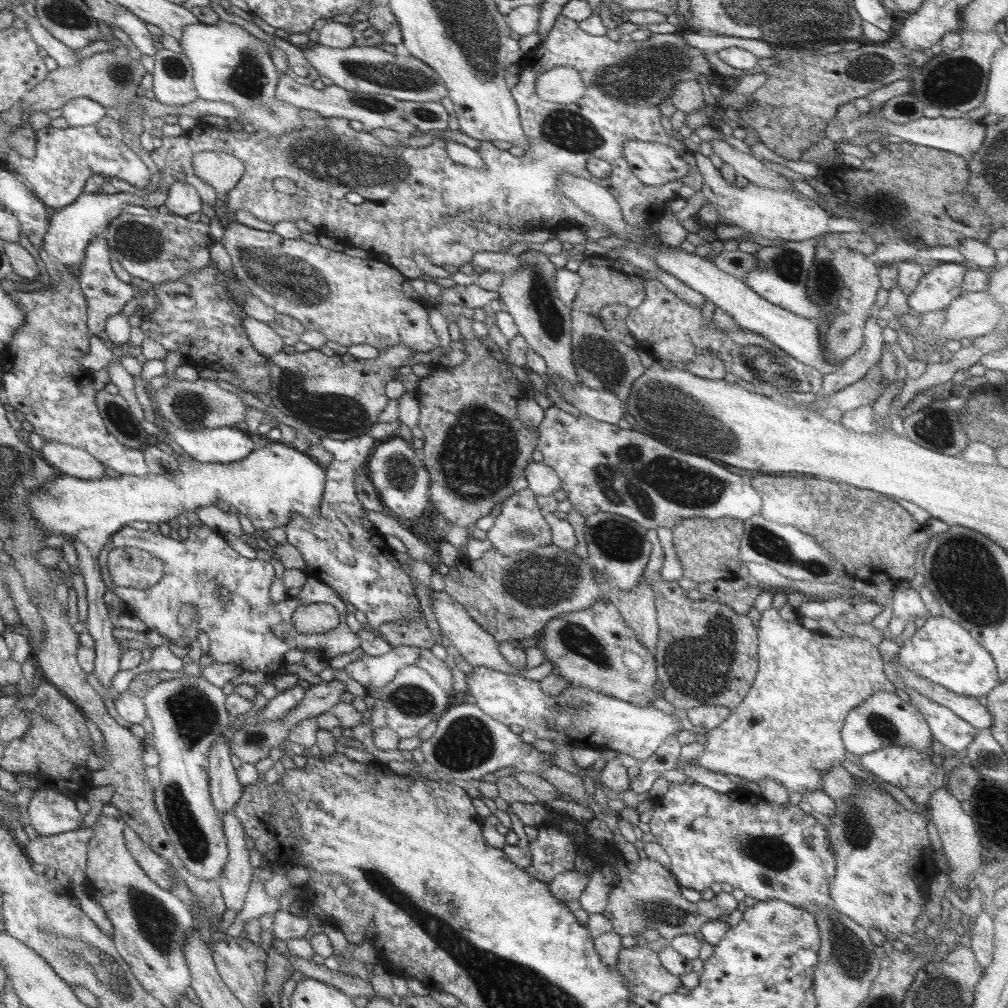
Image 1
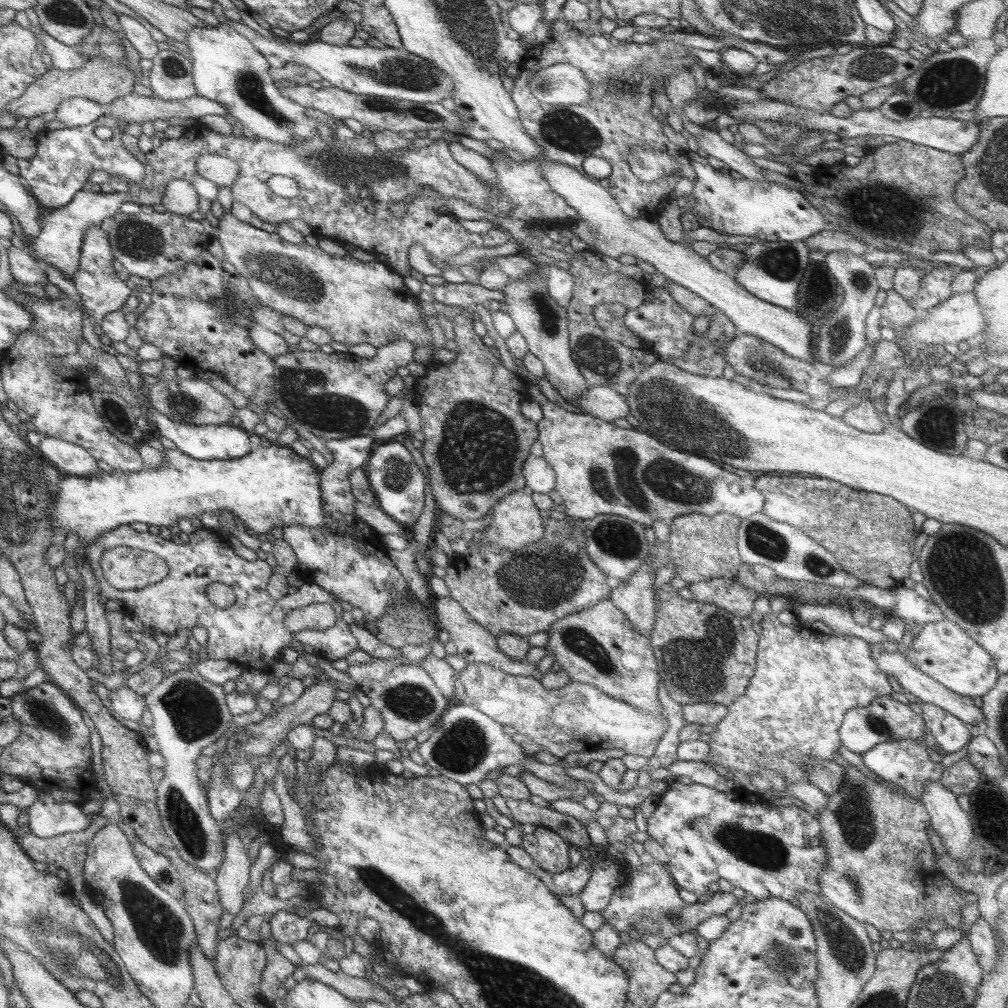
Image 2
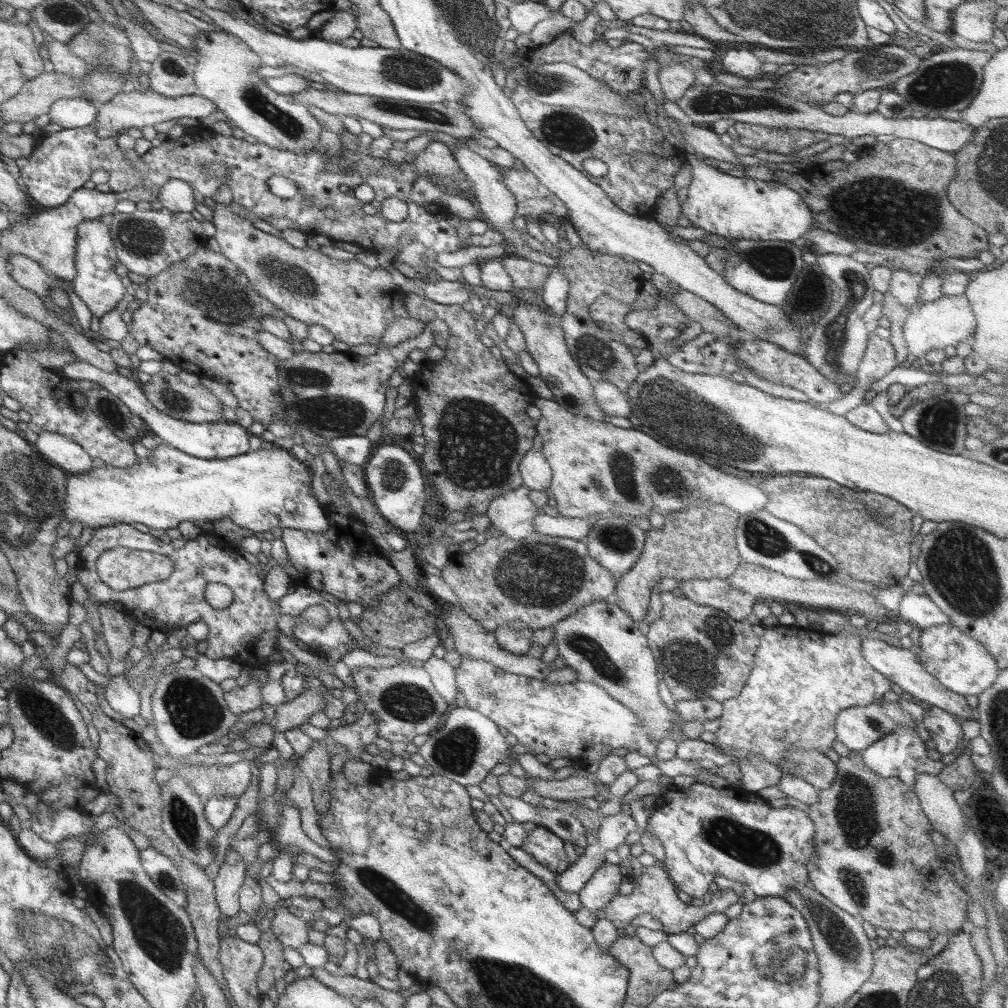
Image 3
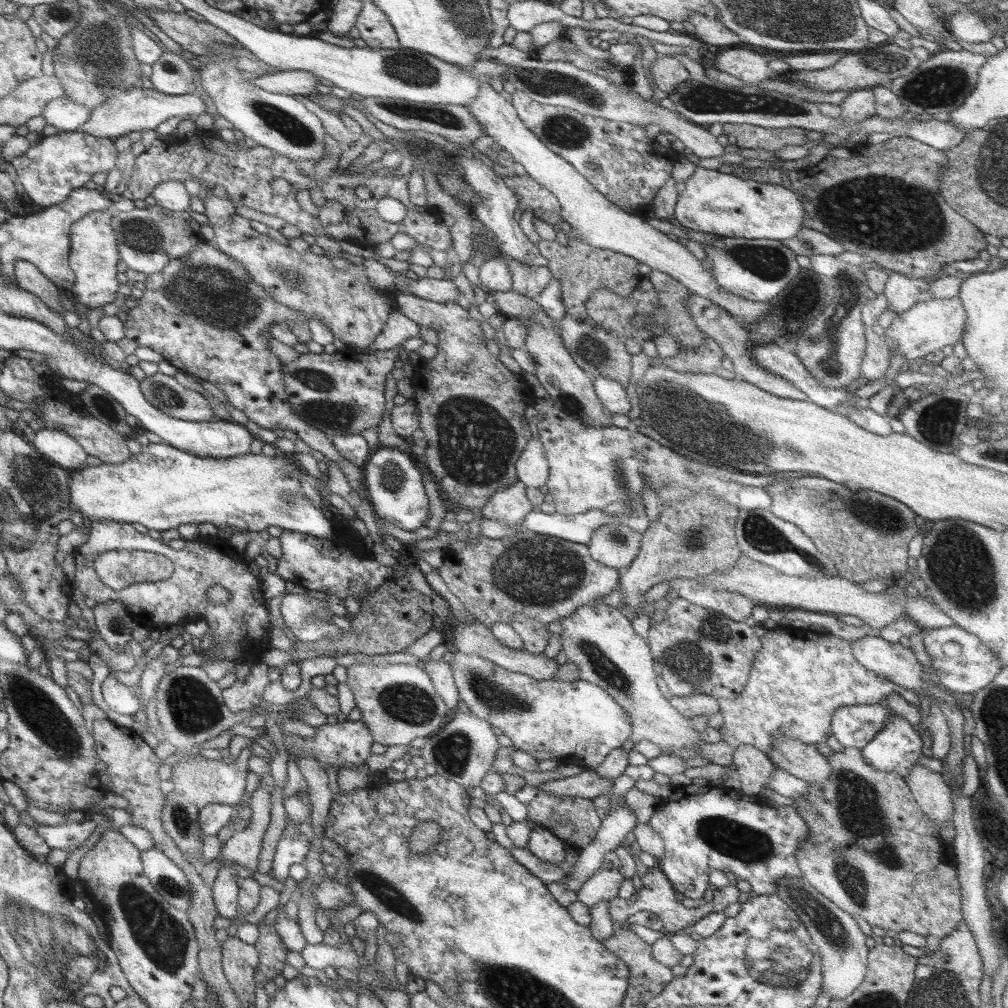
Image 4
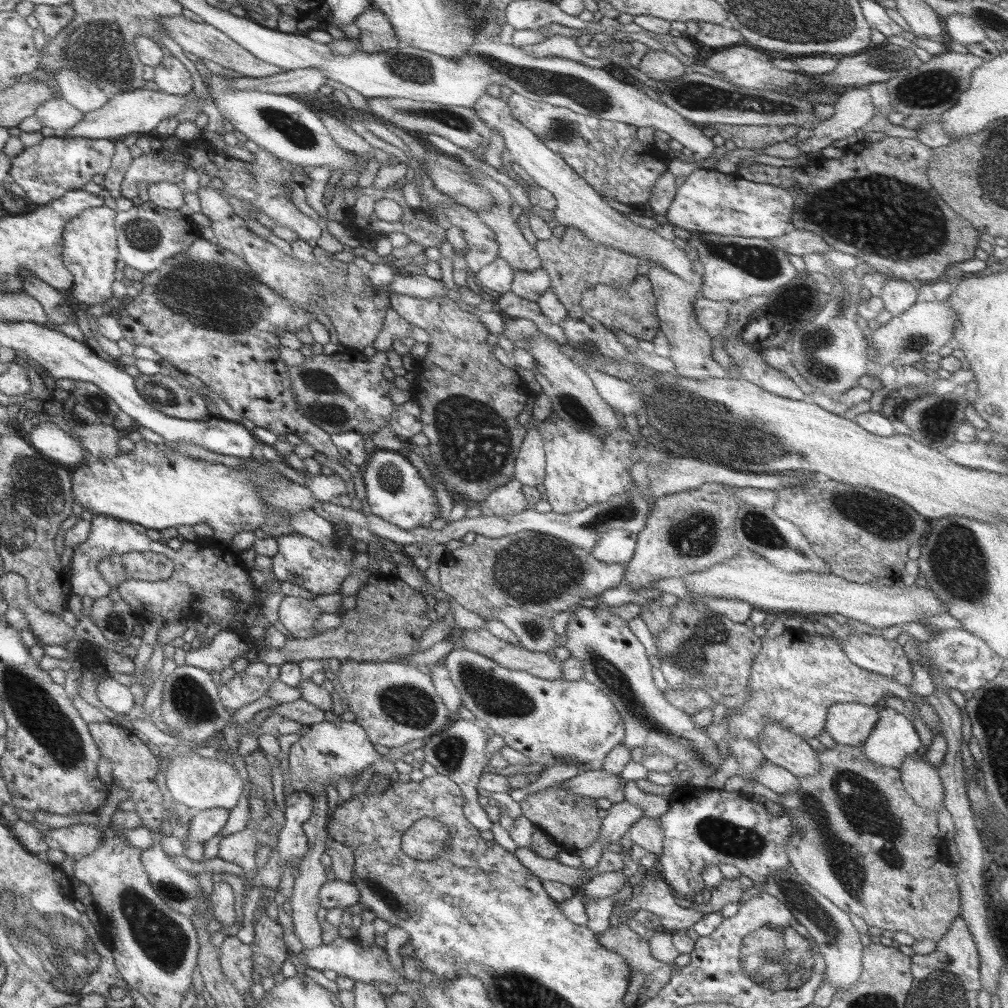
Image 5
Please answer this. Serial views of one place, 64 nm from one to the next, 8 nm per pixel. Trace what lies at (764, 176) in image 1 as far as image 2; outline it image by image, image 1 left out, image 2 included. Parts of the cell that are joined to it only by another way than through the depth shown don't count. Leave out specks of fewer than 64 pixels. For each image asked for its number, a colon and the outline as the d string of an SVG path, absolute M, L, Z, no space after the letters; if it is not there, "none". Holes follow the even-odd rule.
2: M701 130L697 136L691 136L689 134L689 140L695 140L697 144L697 150L705 152L707 158L715 158L719 162L723 162L729 170L735 170L739 172L745 180L759 180L759 182L765 182L759 174L759 168L751 164L751 160L741 154L735 146L723 142L719 138L719 132L709 132L709 130Z

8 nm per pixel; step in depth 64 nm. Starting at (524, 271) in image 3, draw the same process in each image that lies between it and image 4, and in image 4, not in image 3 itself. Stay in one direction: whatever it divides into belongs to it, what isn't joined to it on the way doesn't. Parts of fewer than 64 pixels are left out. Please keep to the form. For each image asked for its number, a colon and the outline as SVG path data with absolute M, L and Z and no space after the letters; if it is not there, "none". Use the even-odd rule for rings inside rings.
4: M509 262L509 272L511 272L511 292L517 294L527 294L527 298L535 300L539 292L545 290L545 286L551 284L553 276L549 268L545 266L525 266L519 262Z

